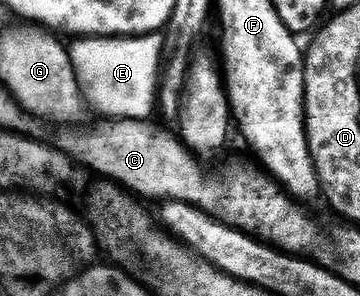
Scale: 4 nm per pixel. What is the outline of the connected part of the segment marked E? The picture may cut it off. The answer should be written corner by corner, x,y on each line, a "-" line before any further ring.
151,33
140,36
111,36
111,37
86,37
77,40
78,43
71,46
71,59
74,70
84,80
85,86
95,97
94,101
98,105
106,107
110,115
118,117
117,119
144,121
155,111
159,86
162,78
162,68
164,65
165,54
165,36
160,33

